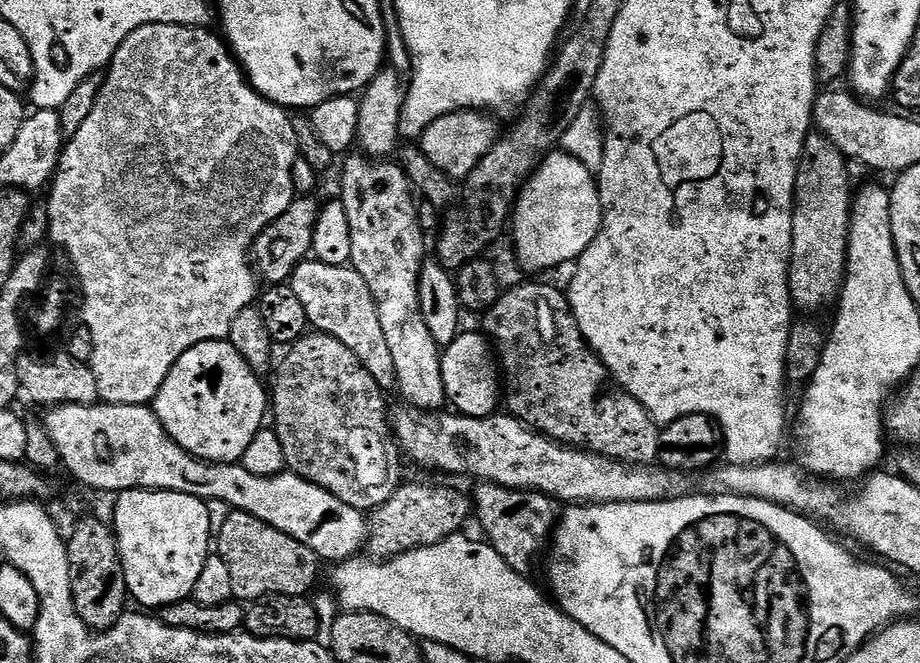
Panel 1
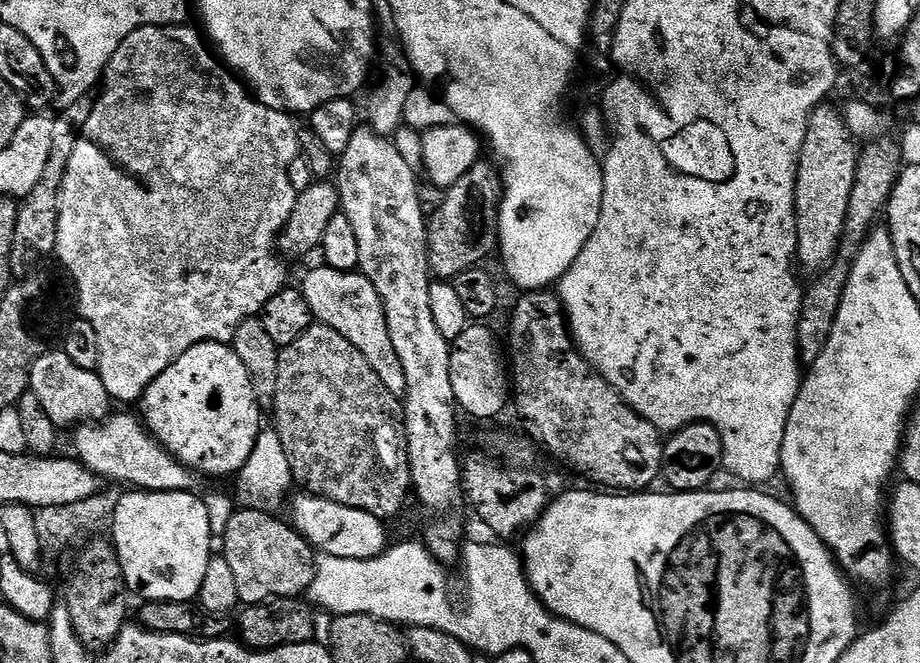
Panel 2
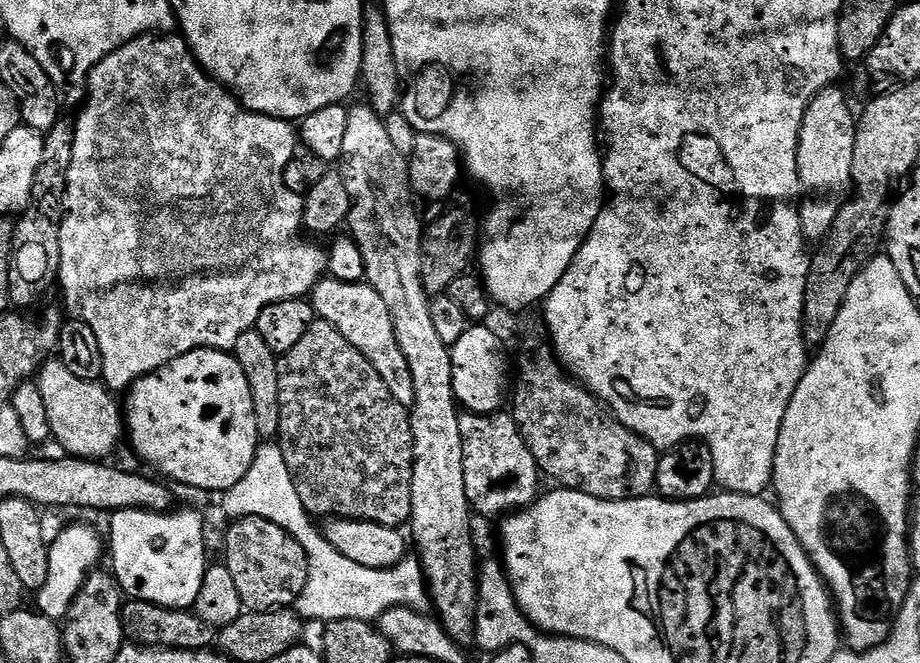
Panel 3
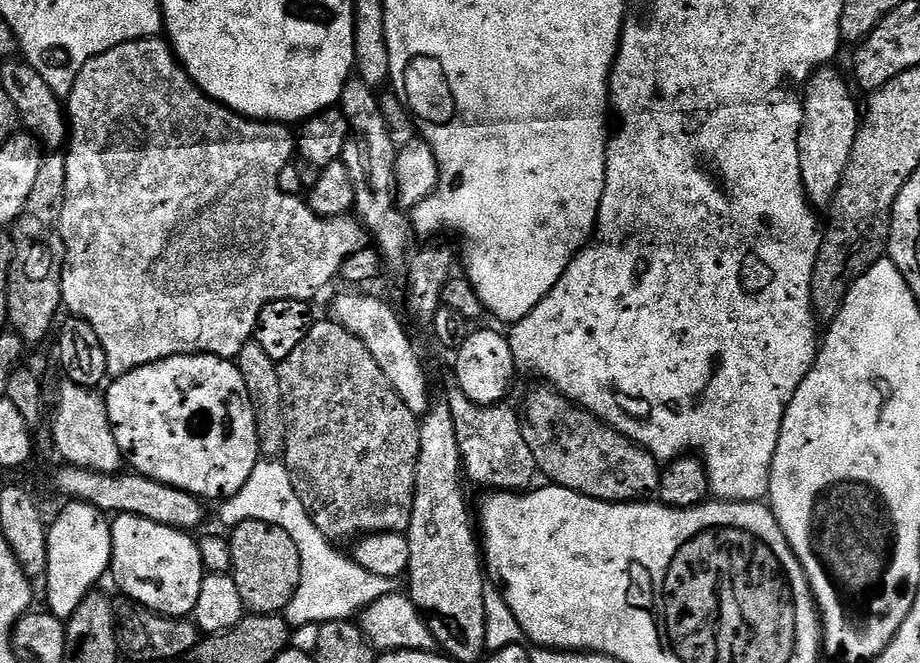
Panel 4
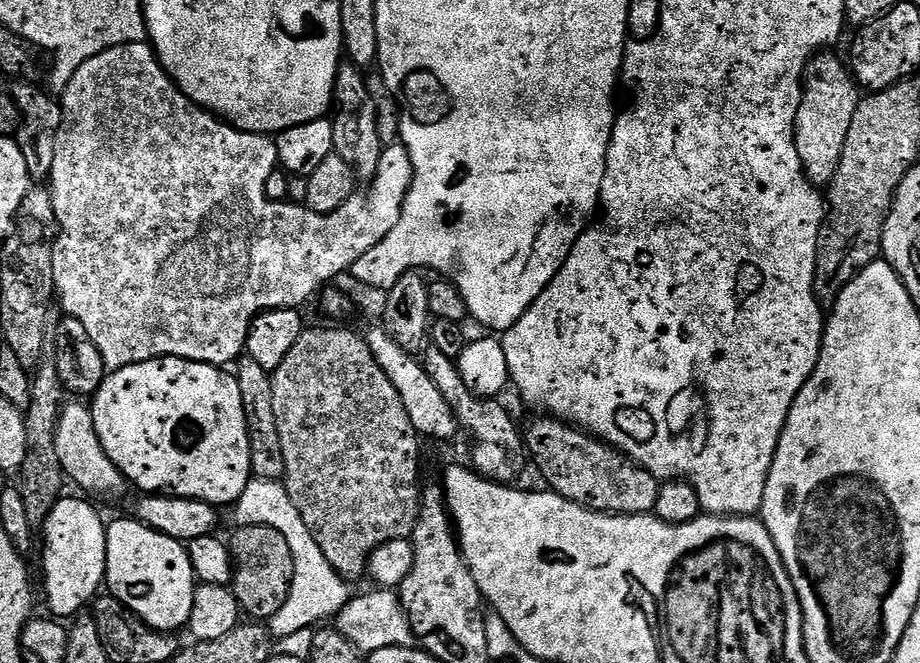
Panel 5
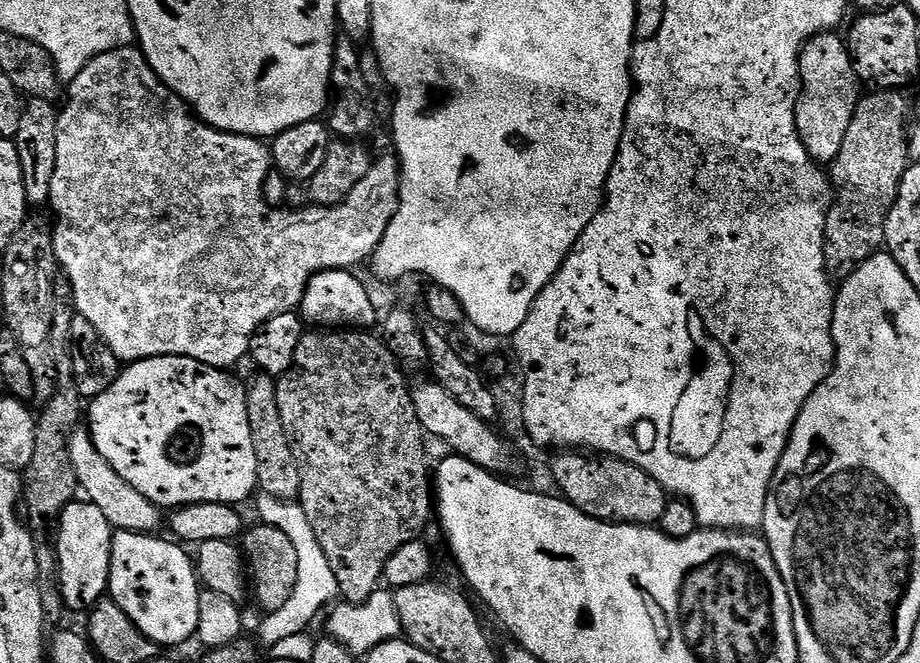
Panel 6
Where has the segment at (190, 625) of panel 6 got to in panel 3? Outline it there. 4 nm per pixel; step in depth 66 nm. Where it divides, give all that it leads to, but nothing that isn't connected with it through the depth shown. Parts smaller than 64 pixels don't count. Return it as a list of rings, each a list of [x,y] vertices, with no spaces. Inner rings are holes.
[[[124,508],[121,512],[111,513],[112,519],[112,565],[110,571],[120,584],[120,591],[125,597],[133,600],[145,600],[151,604],[157,604],[163,608],[186,608],[191,609],[198,598],[198,590],[202,590],[202,578],[205,568],[209,567],[210,559],[204,553],[204,520],[196,512],[176,512],[169,510],[167,512],[147,512],[145,508]]]

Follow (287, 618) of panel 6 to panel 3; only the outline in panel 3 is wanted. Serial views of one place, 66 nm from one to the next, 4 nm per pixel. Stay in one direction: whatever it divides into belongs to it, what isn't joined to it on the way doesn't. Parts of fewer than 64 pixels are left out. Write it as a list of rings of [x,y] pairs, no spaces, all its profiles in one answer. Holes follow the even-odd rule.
[[[272,442],[261,443],[256,457],[242,482],[229,492],[223,493],[224,512],[232,520],[243,516],[266,518],[282,526],[306,550],[308,577],[302,594],[296,599],[295,610],[304,620],[355,620],[379,621],[381,614],[391,608],[415,608],[417,612],[428,612],[430,597],[424,571],[416,558],[405,558],[393,568],[371,568],[358,566],[350,558],[342,558],[330,542],[324,540],[323,531],[315,528],[313,517],[309,516],[298,498],[298,490],[292,481],[286,458],[279,446]]]

